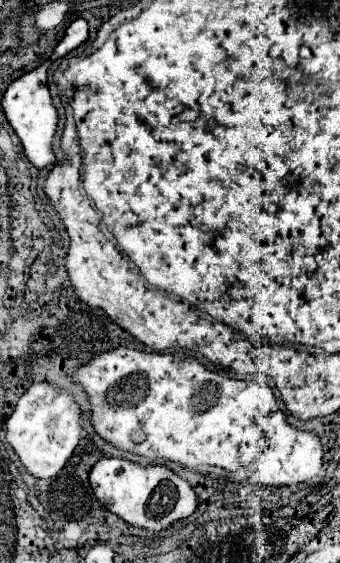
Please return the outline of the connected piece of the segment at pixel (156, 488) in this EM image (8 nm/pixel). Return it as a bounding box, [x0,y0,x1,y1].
[90,458,198,532]

